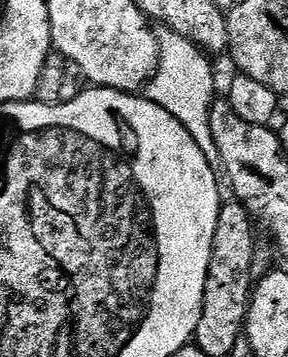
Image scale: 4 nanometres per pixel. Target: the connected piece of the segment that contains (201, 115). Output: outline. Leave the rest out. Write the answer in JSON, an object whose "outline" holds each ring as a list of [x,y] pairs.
{"outline":[[[163,27],[157,33],[158,38],[158,68],[144,89],[146,99],[156,106],[168,110],[172,118],[176,118],[186,127],[188,134],[204,150],[204,158],[208,158],[208,166],[212,174],[216,174],[216,190],[223,204],[232,202],[232,178],[228,178],[228,170],[224,170],[224,162],[220,162],[220,150],[216,150],[216,141],[212,138],[210,125],[210,108],[214,105],[214,68],[210,65],[211,57],[203,52],[197,44],[188,38],[176,34],[168,27]]]}

